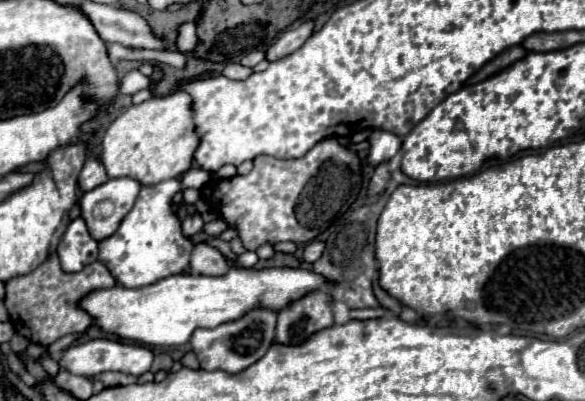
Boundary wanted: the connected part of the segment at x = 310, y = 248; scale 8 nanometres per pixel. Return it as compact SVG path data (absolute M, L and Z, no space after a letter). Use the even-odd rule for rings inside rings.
M312 241L312 243L306 245L302 257L304 257L306 263L314 263L314 261L322 255L322 251L324 251L324 243L320 243L320 241Z

